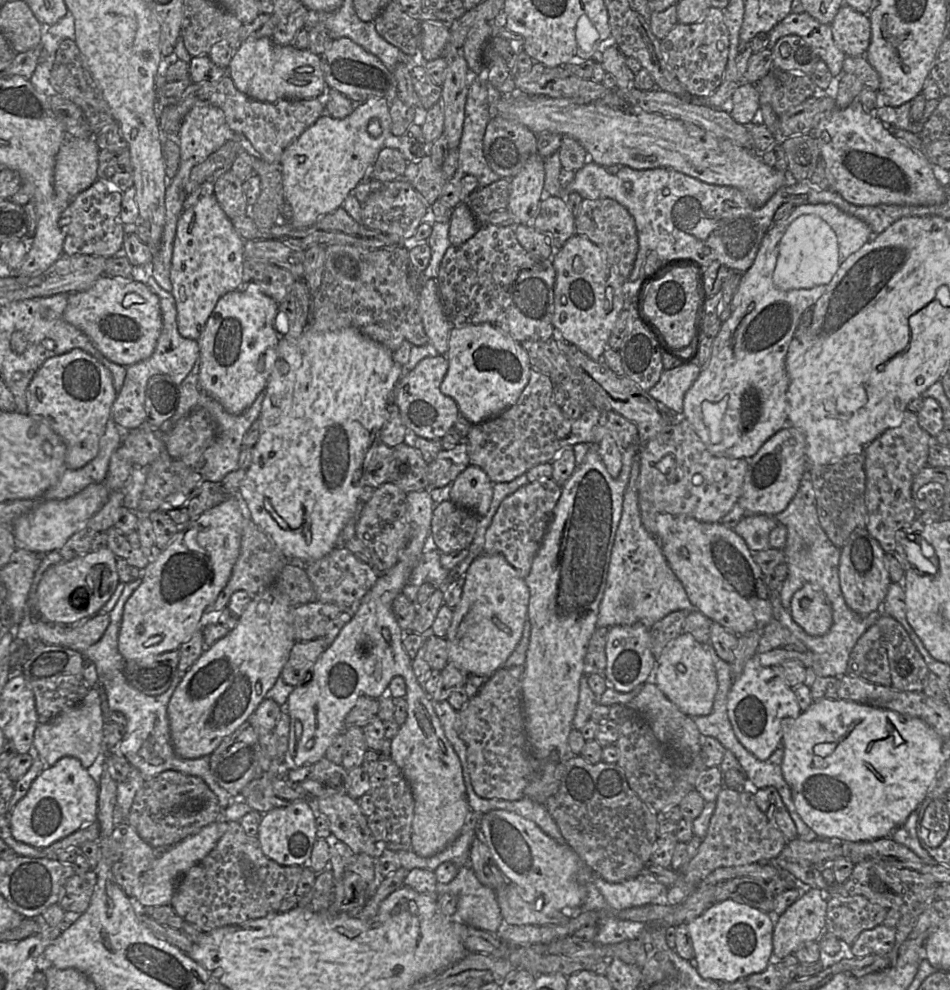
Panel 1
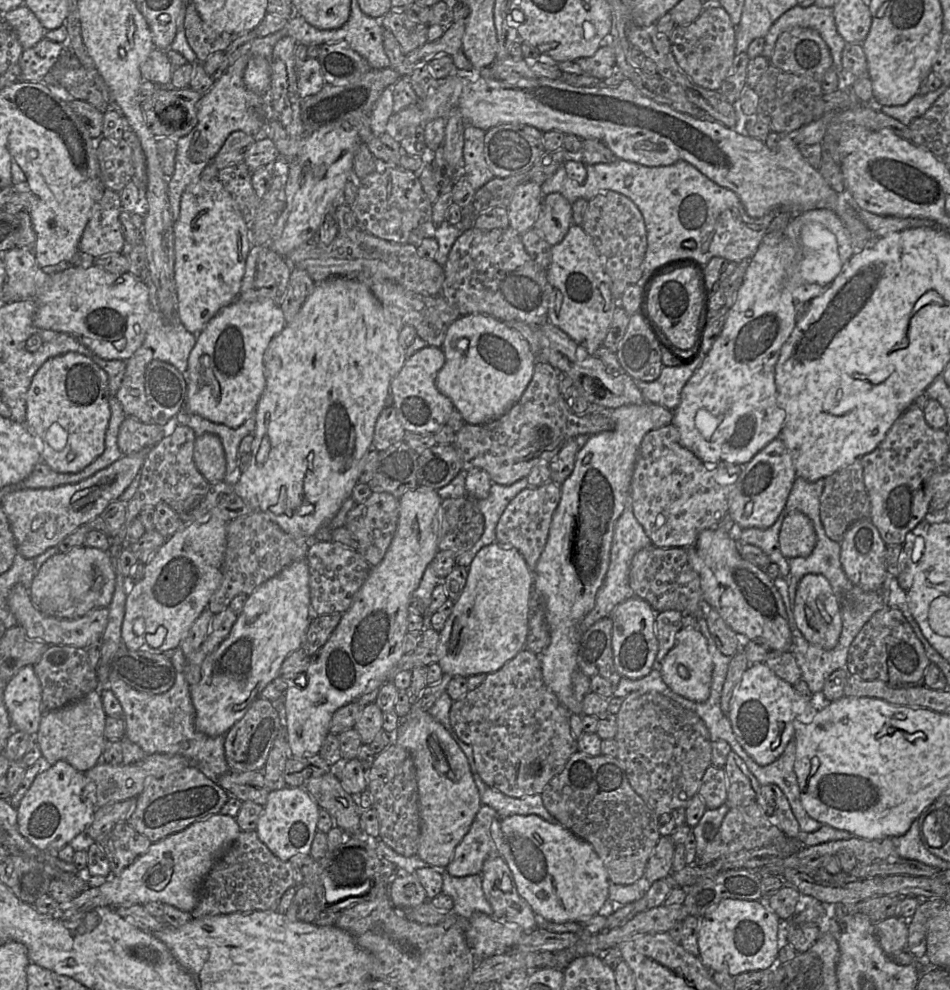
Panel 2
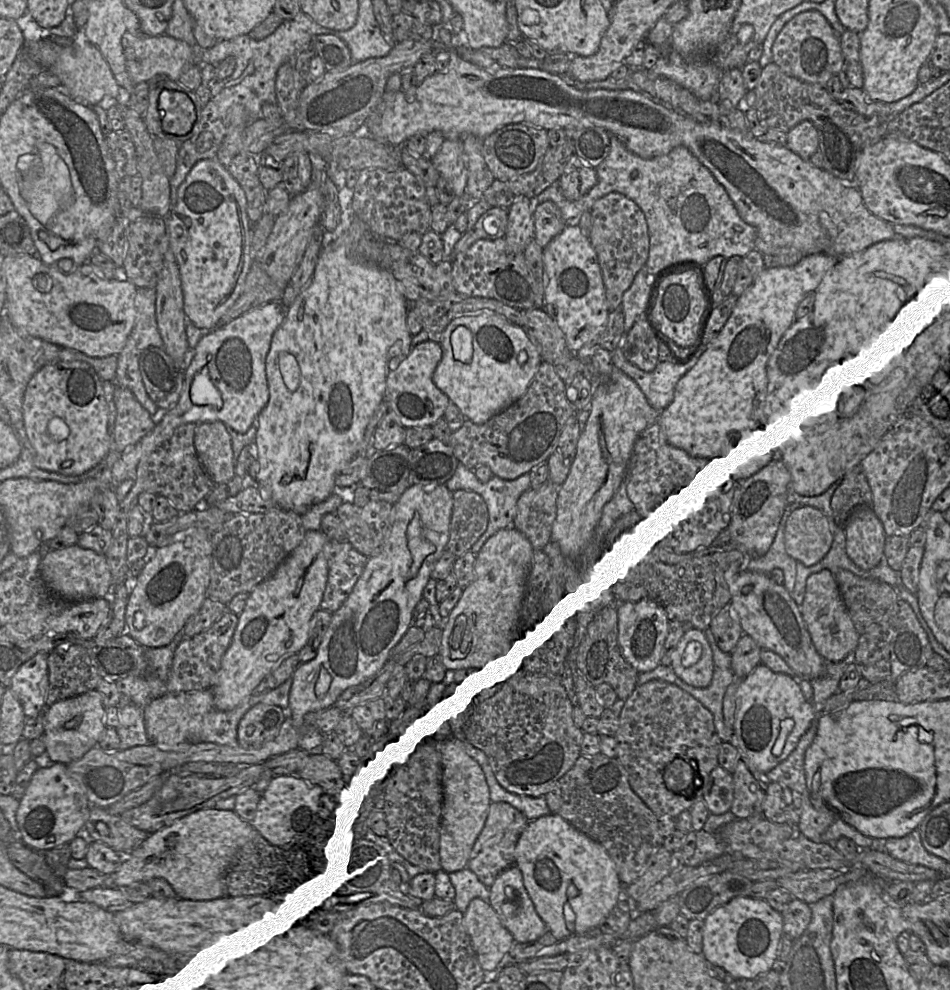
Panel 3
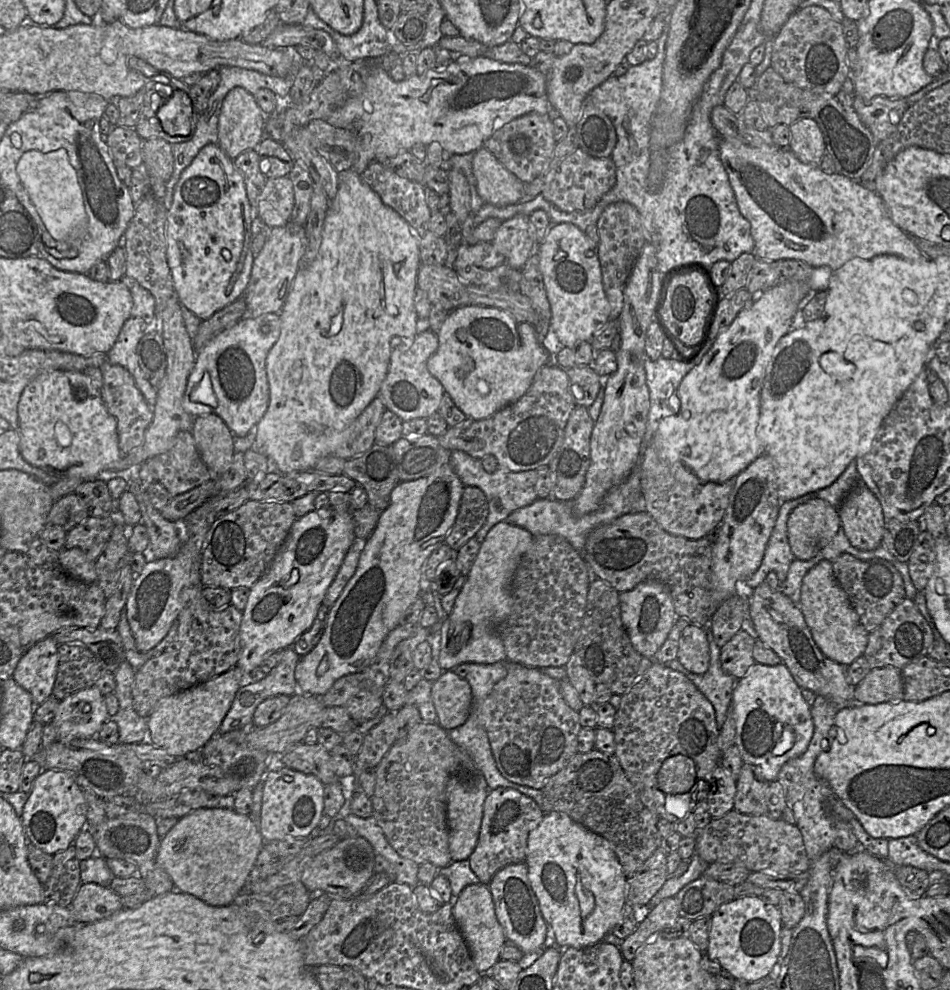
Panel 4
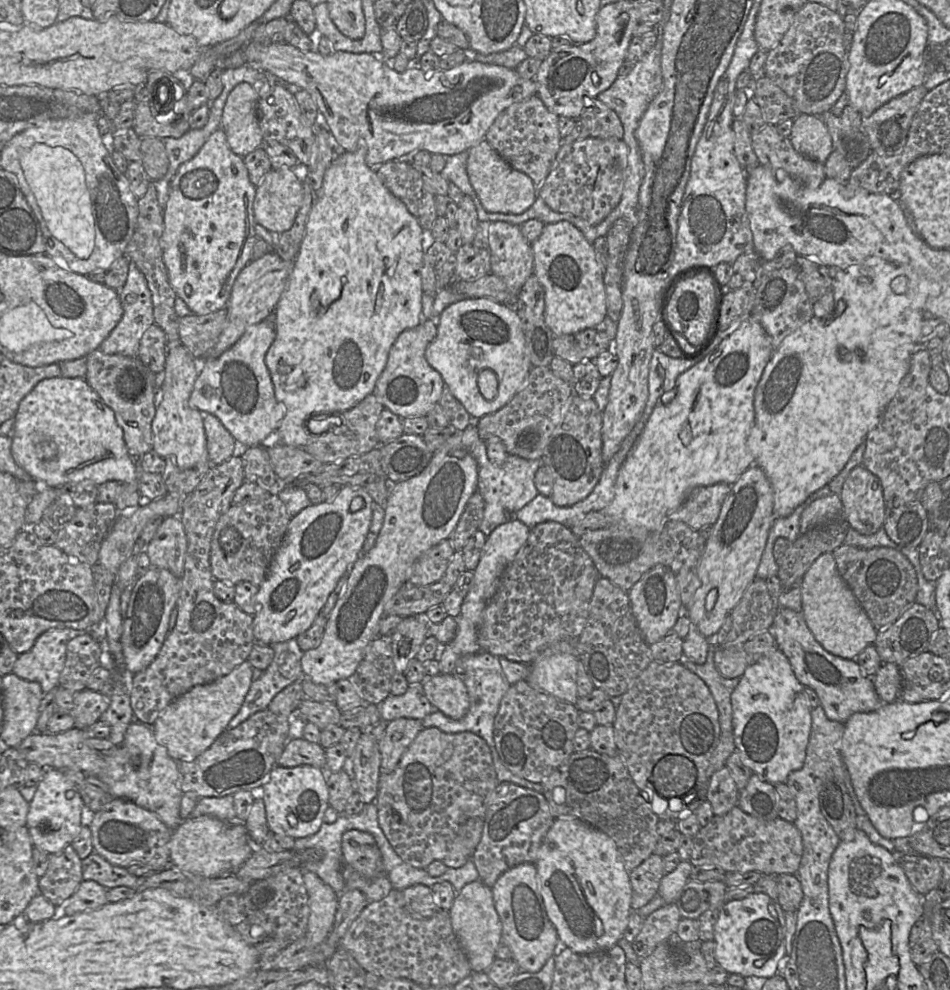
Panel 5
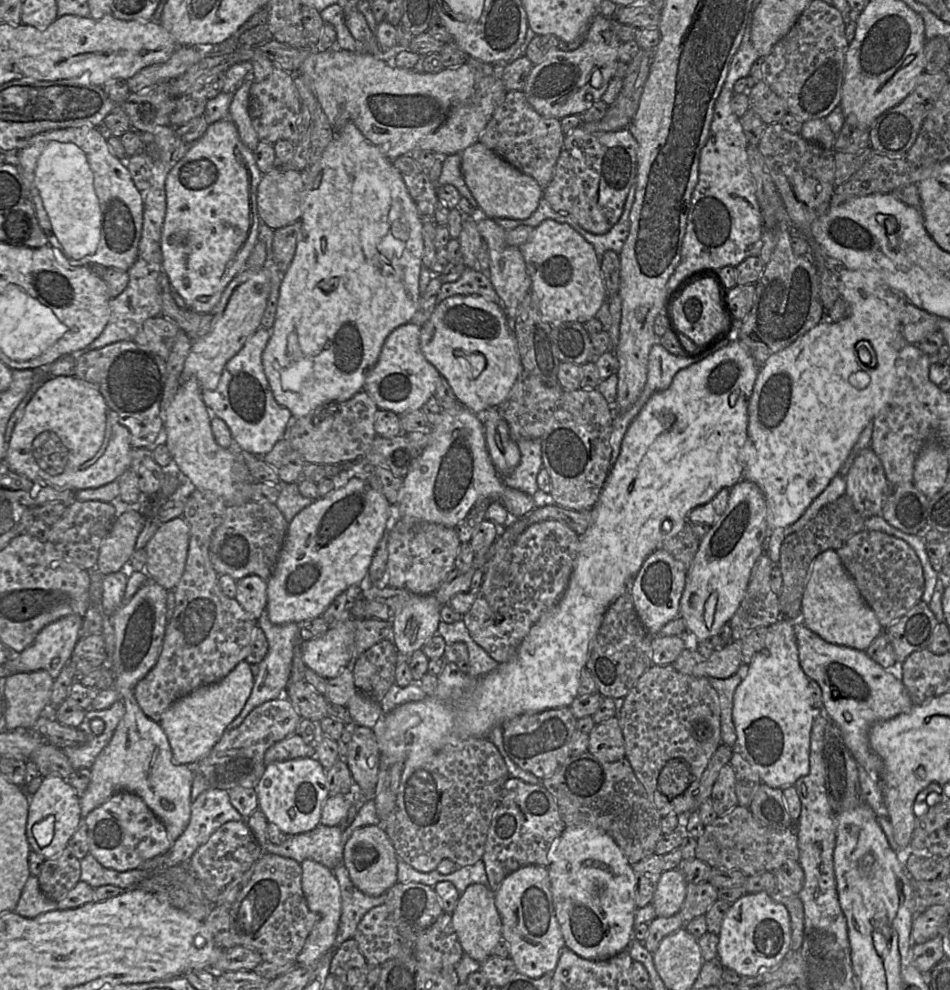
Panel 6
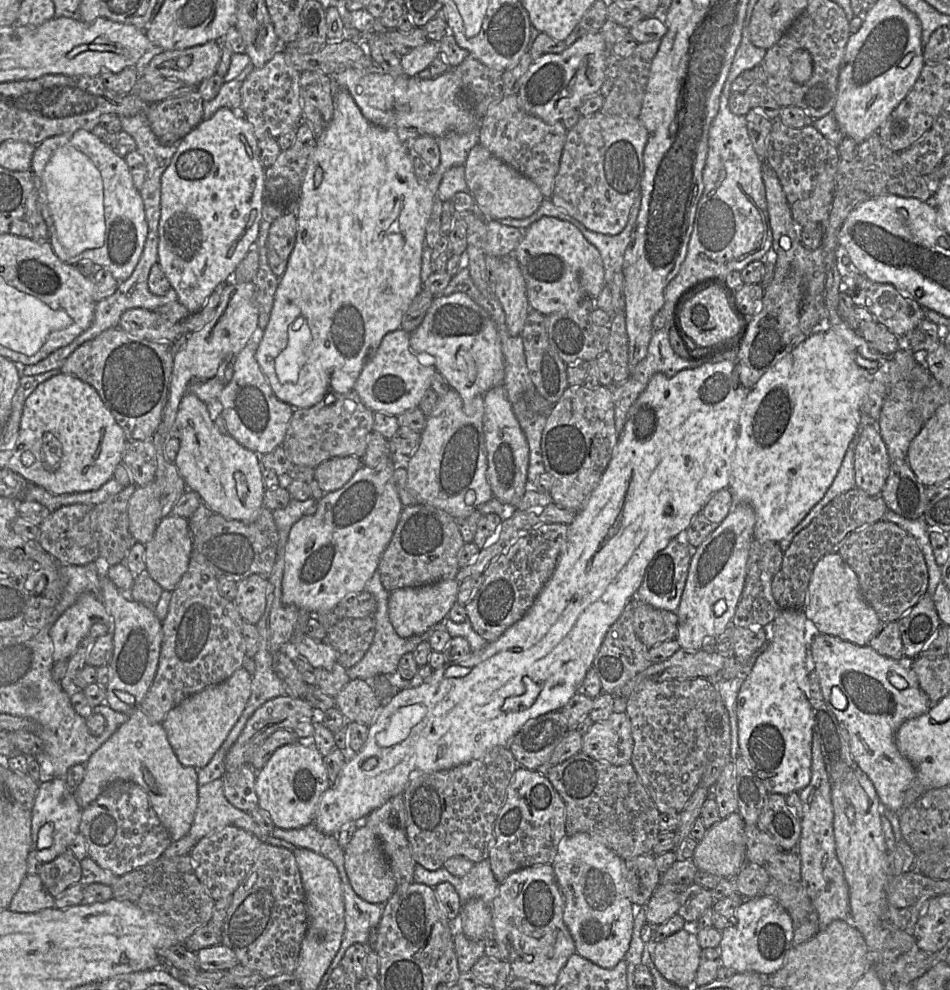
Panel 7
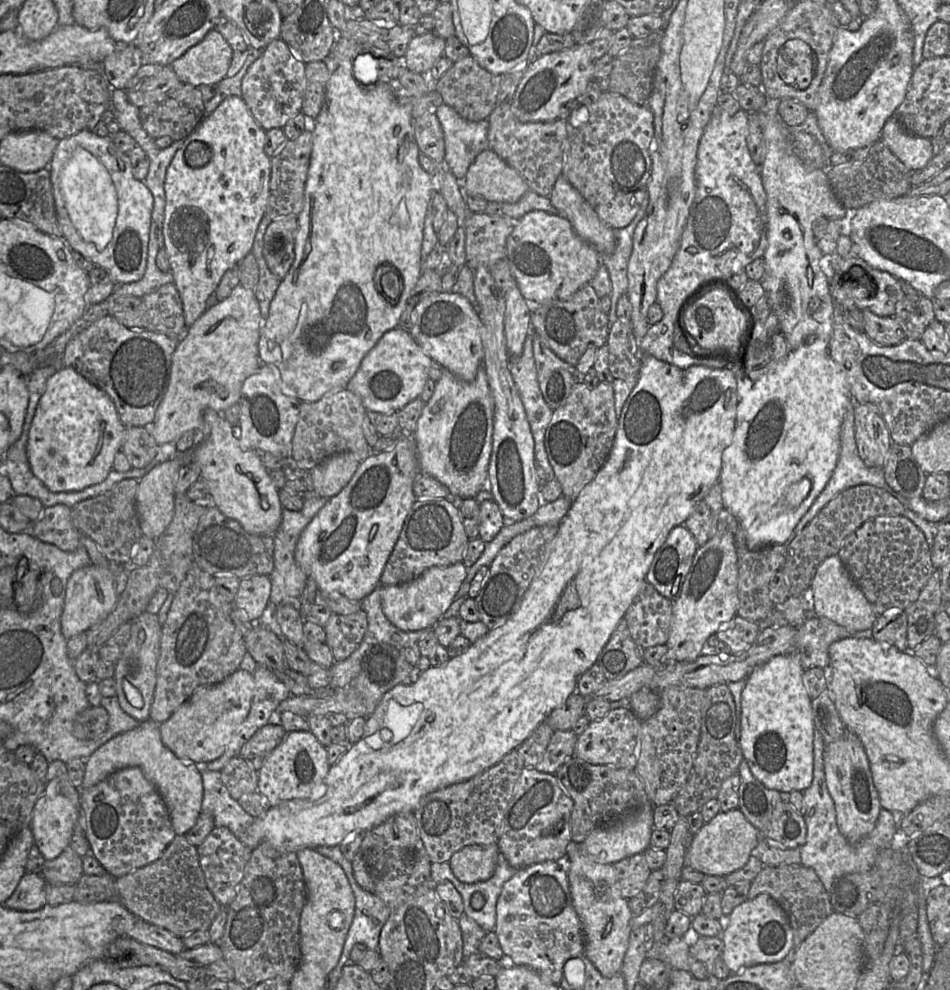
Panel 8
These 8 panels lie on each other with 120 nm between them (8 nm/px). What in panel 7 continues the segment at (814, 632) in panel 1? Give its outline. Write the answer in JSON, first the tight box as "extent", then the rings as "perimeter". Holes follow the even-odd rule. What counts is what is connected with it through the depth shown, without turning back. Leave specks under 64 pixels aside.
{"extent":[804,553,880,646],"perimeter":[[[838,553],[826,554],[815,565],[808,586],[804,613],[819,633],[859,646],[869,645],[880,625],[877,613],[861,593],[856,573]]]}

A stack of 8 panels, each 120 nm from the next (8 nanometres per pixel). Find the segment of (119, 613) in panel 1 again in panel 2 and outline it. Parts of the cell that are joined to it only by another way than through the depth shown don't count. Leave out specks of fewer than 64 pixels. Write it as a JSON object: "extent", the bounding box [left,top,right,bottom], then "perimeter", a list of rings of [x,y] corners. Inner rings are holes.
{"extent":[109,647,228,783],"perimeter":[[[181,647],[163,652],[175,669],[175,681],[172,687],[162,694],[147,694],[137,691],[119,678],[109,679],[109,688],[119,700],[125,722],[125,737],[139,745],[148,754],[176,754],[187,758],[206,777],[217,783],[218,778],[228,771],[225,759],[225,734],[208,736],[195,727],[195,709],[184,674],[186,657]]]}

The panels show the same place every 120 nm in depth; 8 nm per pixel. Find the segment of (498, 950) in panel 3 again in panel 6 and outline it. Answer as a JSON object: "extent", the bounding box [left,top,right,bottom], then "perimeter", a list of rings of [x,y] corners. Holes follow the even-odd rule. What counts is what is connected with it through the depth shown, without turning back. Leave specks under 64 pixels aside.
{"extent":[452,884,502,963],"perimeter":[[[471,884],[460,895],[452,913],[452,922],[464,953],[482,963],[502,939],[502,920],[495,905],[494,892],[486,885]]]}

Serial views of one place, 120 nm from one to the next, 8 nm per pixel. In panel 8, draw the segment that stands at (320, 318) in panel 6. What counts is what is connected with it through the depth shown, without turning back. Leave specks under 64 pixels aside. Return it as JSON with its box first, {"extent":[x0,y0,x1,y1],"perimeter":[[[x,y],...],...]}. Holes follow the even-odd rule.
{"extent":[258,60,436,402],"perimeter":[[[343,60],[342,62],[339,62],[339,66],[331,74],[330,79],[327,83],[326,96],[325,96],[325,102],[324,102],[323,108],[319,116],[317,117],[317,119],[315,121],[310,121],[310,128],[312,129],[312,132],[313,132],[313,147],[312,147],[312,152],[310,157],[310,165],[309,165],[308,174],[307,174],[307,181],[305,185],[304,204],[300,214],[297,216],[298,232],[296,235],[295,247],[294,247],[295,257],[288,273],[280,281],[278,289],[274,295],[274,298],[270,303],[269,315],[265,324],[266,326],[264,330],[261,332],[259,343],[258,343],[258,353],[259,353],[259,358],[261,362],[264,363],[265,365],[273,365],[277,367],[280,370],[281,381],[295,391],[296,397],[301,402],[315,402],[335,390],[346,388],[346,385],[358,370],[361,360],[364,358],[364,356],[374,347],[374,345],[377,343],[377,341],[382,337],[382,335],[385,332],[398,327],[400,316],[406,307],[408,298],[410,297],[417,281],[419,280],[419,277],[423,272],[422,264],[421,264],[421,246],[422,246],[422,232],[424,227],[424,216],[426,214],[430,198],[432,194],[436,192],[436,190],[434,191],[435,179],[432,179],[429,176],[429,174],[423,170],[418,159],[420,151],[418,149],[418,146],[415,140],[414,131],[412,128],[412,115],[411,115],[411,111],[412,111],[411,100],[414,100],[415,98],[399,99],[397,97],[398,88],[401,88],[401,84],[397,79],[392,79],[389,82],[377,81],[374,85],[367,85],[367,86],[360,84],[357,81],[357,79],[354,77],[353,64],[354,64],[354,61],[351,61],[351,60]],[[407,170],[412,171],[412,178],[409,184],[404,184],[403,173],[406,173]],[[379,268],[381,269],[381,273],[379,275],[379,277],[381,277],[381,280],[382,280],[383,274],[391,272],[392,269],[395,269],[400,275],[400,278],[402,281],[402,291],[398,298],[398,301],[395,304],[389,303],[389,301],[383,295],[382,291],[377,290],[377,287],[375,284],[375,276]]]}

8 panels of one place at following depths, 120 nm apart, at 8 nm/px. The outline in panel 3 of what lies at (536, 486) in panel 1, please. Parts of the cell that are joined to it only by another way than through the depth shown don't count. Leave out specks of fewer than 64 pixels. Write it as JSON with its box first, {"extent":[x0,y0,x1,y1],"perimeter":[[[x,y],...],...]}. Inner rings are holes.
{"extent":[512,481,558,551],"perimeter":[[[548,481],[538,490],[525,491],[517,501],[517,513],[512,527],[521,532],[531,543],[534,551],[544,550],[551,541],[552,528],[557,516],[558,488]]]}

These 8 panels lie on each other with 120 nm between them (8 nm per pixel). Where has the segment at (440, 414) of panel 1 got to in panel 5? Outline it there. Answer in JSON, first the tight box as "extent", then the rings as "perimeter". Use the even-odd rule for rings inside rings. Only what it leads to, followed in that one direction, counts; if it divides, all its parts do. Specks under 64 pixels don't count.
{"extent":[373,320,445,419],"perimeter":[[[423,320],[418,326],[401,332],[392,345],[387,363],[376,381],[373,394],[386,409],[401,419],[426,416],[439,403],[445,383],[425,358],[425,350],[436,335],[435,320]]]}

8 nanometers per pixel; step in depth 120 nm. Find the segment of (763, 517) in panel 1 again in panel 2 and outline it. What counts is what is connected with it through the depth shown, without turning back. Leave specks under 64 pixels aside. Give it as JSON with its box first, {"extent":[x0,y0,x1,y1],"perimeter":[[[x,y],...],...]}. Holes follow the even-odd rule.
{"extent":[729,509,790,579],"perimeter":[[[783,509],[777,521],[767,529],[741,529],[735,522],[731,532],[729,532],[735,534],[733,534],[735,540],[740,539],[747,544],[757,546],[763,552],[765,552],[770,558],[771,562],[776,563],[779,566],[780,576],[785,579],[789,576],[790,566],[788,559],[782,555],[779,547],[779,532],[786,516],[787,511]]]}

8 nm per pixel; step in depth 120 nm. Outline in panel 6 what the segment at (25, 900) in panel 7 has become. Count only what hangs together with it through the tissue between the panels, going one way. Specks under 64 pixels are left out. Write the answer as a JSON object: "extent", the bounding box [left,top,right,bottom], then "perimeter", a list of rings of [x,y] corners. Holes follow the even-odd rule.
{"extent":[14,875,58,918],"perimeter":[[[31,875],[23,887],[14,912],[25,918],[35,918],[56,909],[58,909],[57,902],[41,891],[38,876]]]}

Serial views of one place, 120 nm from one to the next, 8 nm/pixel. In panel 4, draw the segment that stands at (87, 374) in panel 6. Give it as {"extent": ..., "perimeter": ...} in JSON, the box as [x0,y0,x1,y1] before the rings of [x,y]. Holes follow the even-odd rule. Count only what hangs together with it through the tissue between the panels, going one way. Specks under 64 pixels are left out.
{"extent":[100,361,153,455],"perimeter":[[[106,361],[100,370],[103,375],[101,397],[108,412],[116,419],[121,453],[122,455],[123,453],[127,454],[143,443],[145,433],[153,420],[153,409],[145,400],[134,378],[126,368]]]}

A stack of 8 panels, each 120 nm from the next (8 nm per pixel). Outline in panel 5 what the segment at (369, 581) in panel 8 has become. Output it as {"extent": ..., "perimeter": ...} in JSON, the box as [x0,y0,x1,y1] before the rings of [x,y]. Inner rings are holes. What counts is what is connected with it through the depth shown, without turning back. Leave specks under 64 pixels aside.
{"extent":[253,486,374,645],"perimeter":[[[342,486],[331,502],[310,505],[291,519],[256,596],[257,611],[253,617],[256,642],[267,645],[285,642],[310,628],[340,578],[363,554],[374,503],[364,488]],[[356,497],[363,498],[364,506],[351,512],[350,504]]]}

